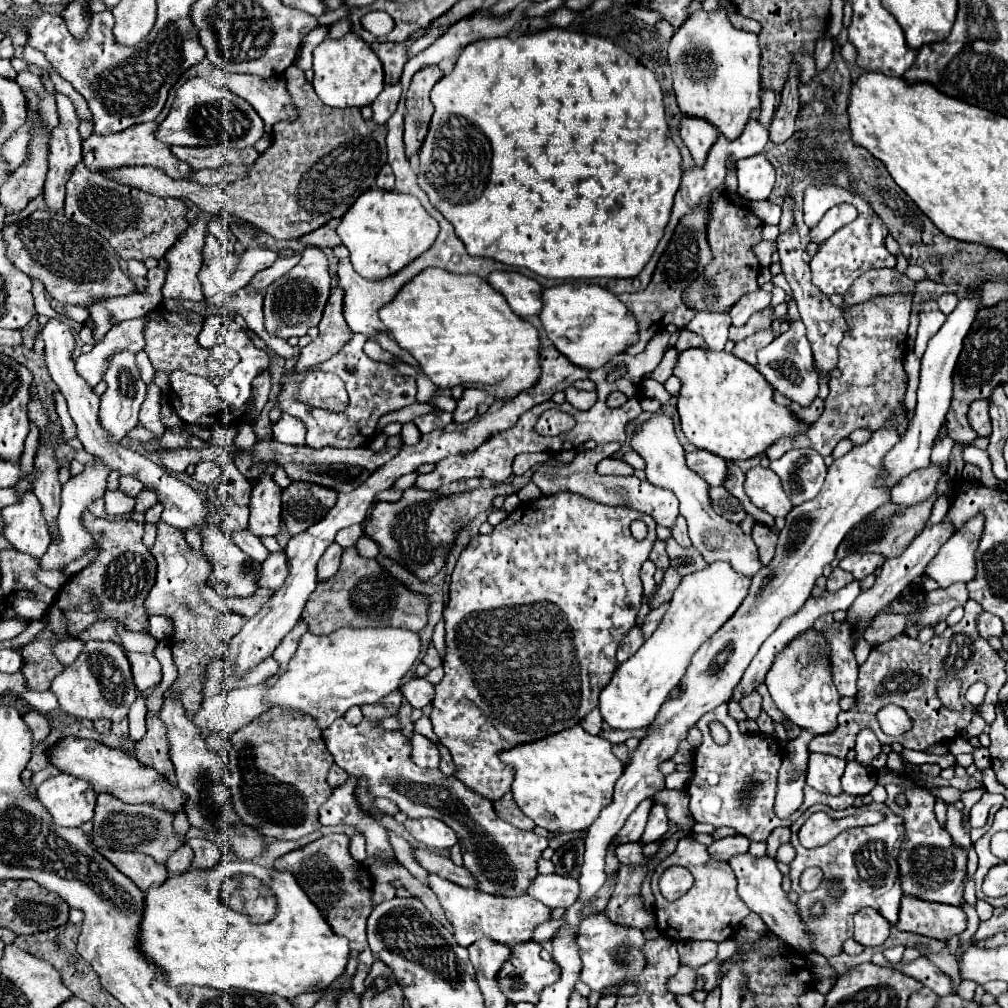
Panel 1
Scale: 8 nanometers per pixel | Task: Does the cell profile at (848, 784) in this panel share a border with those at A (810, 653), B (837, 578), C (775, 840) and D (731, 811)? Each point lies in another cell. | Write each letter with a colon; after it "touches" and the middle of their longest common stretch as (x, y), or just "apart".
A: apart
B: apart
C: apart
D: touches (849, 793)

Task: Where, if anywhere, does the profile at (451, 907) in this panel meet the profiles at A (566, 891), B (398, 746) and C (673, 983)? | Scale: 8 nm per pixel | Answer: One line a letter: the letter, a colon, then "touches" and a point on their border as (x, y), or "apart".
A: touches (538, 901)
B: touches (499, 894)
C: apart

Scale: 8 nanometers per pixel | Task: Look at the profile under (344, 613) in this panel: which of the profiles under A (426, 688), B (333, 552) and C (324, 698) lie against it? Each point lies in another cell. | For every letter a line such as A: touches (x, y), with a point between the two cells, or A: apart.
A: apart
B: touches (337, 569)
C: touches (363, 627)

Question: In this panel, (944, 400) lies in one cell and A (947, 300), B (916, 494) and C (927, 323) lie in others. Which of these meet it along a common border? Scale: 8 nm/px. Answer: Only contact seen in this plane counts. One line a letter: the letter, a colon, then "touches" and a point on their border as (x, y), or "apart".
A: touches (953, 309)
B: touches (910, 472)
C: touches (933, 336)

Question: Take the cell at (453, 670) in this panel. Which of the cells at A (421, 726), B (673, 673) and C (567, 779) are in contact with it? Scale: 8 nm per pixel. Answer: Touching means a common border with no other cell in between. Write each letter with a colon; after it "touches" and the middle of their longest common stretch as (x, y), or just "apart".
A: touches (433, 729)
B: touches (605, 685)
C: touches (524, 742)

